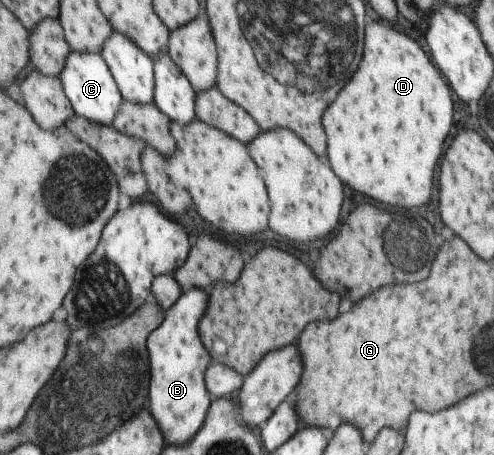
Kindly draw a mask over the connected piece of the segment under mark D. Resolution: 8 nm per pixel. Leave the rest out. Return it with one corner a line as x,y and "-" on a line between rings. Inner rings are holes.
367,22
367,26
364,26
364,44
362,48
361,62
359,62
359,68
355,70
353,78
347,82
347,88
343,88
343,92
337,92
335,100
325,108
320,122
323,127
326,138
326,156
325,161
335,164
335,176
339,176
339,180
343,180
343,184
347,184
351,190
379,202
379,204
385,204
385,206
395,206
395,208
417,208
421,204
425,204
429,200
429,194
431,194
431,184
433,184
433,170
441,158
441,146
443,146
443,140
447,138
447,132
449,132
449,126
451,126
451,110
453,110
453,104
451,104
451,98
449,98
449,88
447,84
443,82
441,78
441,72
437,72
438,66
434,62
429,62
429,58
421,52
421,48
407,36
395,32
391,26
383,24
383,22

